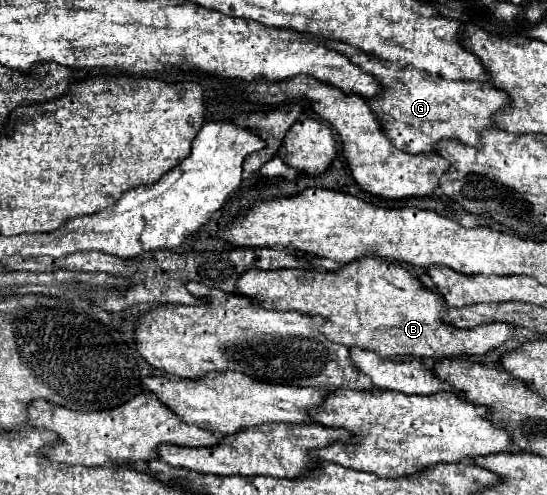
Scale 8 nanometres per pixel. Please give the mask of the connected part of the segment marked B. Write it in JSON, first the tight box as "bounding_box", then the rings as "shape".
{"bounding_box":[239,256,513,358],"shape":[[[365,256],[351,264],[347,264],[343,270],[337,272],[317,272],[317,270],[247,270],[239,278],[239,294],[249,296],[257,300],[261,306],[273,308],[273,310],[295,310],[309,316],[323,316],[327,318],[327,324],[323,324],[323,332],[327,338],[331,338],[337,344],[345,344],[349,348],[357,346],[363,350],[371,350],[381,356],[417,356],[417,358],[455,358],[461,354],[481,356],[489,350],[499,348],[505,340],[513,338],[513,326],[511,324],[483,324],[471,330],[455,328],[453,324],[443,322],[443,316],[447,314],[447,306],[443,302],[443,296],[437,290],[429,290],[415,276],[411,276],[405,268],[385,262],[377,256]]]}

